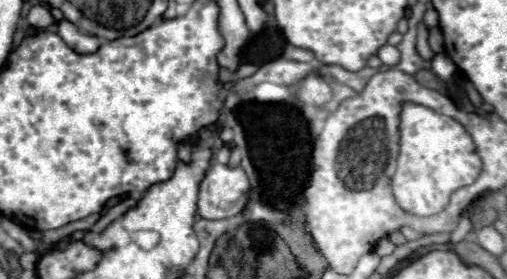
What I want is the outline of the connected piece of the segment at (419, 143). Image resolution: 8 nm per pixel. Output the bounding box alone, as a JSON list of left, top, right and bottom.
[392,104,482,216]

